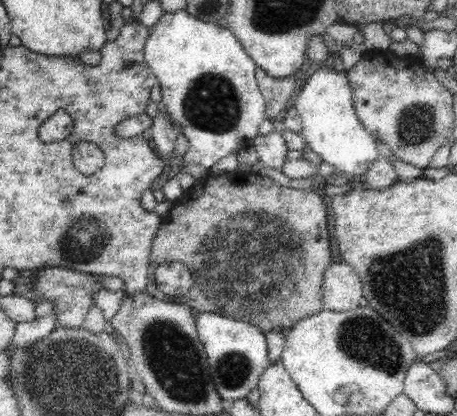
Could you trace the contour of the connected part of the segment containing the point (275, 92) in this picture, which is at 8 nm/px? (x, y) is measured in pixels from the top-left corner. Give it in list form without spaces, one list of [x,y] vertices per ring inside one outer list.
[[[255,67],[255,78],[265,99],[265,118],[275,120],[279,112],[286,110],[286,104],[289,104],[289,98],[295,92],[295,81],[293,75],[285,78],[270,77],[261,67]]]

